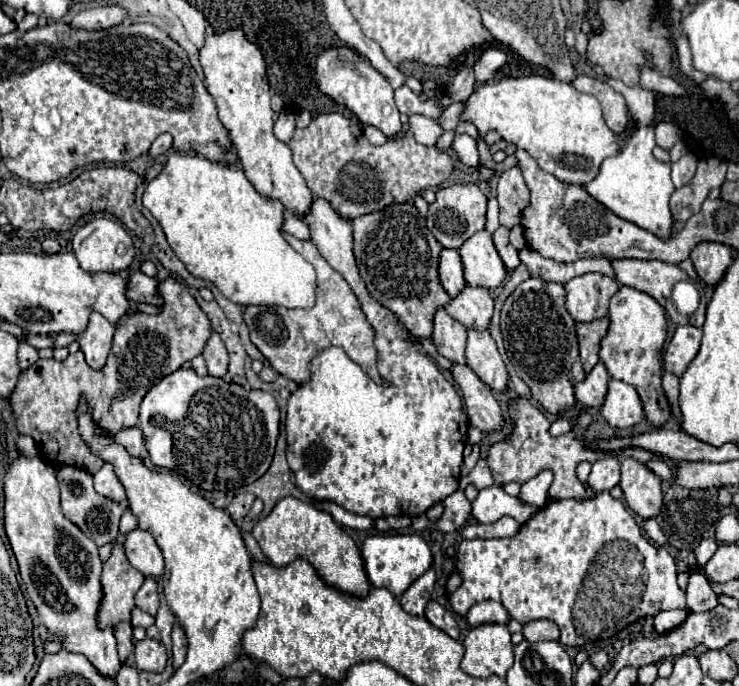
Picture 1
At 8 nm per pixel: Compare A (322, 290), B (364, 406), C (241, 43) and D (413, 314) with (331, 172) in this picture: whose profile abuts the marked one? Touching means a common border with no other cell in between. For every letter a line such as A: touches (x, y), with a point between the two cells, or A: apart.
A: apart
B: touches (333, 209)
C: touches (299, 171)
D: touches (382, 209)

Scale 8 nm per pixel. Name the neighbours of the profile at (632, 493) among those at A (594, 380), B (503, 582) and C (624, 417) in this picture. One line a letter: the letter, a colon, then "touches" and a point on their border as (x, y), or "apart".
A: apart
B: touches (631, 512)
C: apart

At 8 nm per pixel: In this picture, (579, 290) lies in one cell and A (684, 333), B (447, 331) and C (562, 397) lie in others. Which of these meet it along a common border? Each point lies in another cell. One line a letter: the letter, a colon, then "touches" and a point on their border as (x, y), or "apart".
A: apart
B: apart
C: touches (565, 305)

